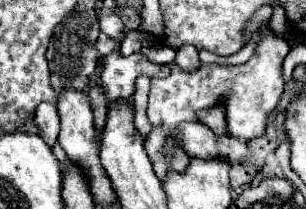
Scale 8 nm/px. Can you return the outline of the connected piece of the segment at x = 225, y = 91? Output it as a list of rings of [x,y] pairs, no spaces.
[[[264,33],[264,39],[258,43],[254,55],[244,65],[200,65],[196,71],[184,71],[176,61],[168,63],[168,77],[152,77],[152,89],[148,99],[148,121],[152,123],[152,133],[144,141],[144,149],[152,161],[154,173],[160,181],[166,181],[166,173],[170,169],[182,171],[190,165],[192,157],[174,145],[174,141],[166,141],[166,133],[180,125],[182,121],[198,121],[196,111],[212,109],[216,105],[224,107],[226,115],[226,131],[228,137],[236,137],[242,141],[252,141],[264,135],[266,121],[270,113],[276,109],[284,81],[280,75],[280,67],[284,57],[288,55],[290,45],[286,39],[276,37],[272,33]]]

